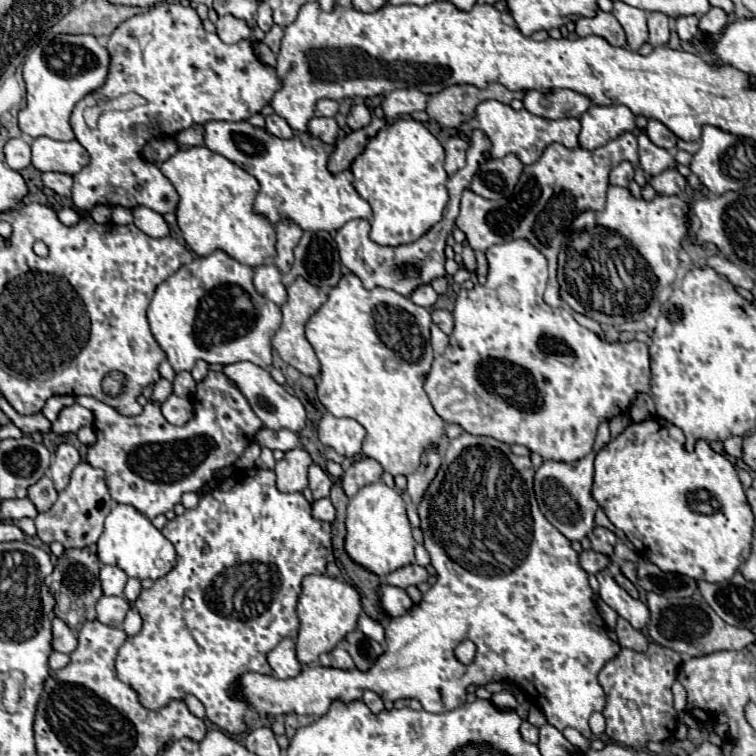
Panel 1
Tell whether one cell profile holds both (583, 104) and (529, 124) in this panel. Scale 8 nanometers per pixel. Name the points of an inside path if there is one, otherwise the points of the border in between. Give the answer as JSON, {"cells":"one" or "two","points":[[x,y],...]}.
{"cells":"two","points":[[524,108],[527,109],[529,113],[533,113],[533,115],[537,115],[537,117],[543,117],[543,119],[557,120],[569,117],[579,118]]}

